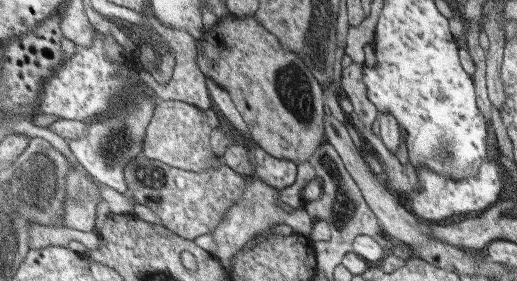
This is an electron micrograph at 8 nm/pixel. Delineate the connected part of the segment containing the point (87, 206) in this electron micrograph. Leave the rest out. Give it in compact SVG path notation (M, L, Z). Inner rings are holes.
M74 168L68 175L68 214L67 226L77 230L91 232L97 228L97 206L103 199L99 191L99 182Z

